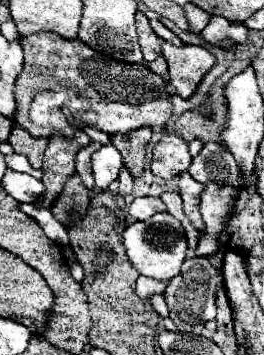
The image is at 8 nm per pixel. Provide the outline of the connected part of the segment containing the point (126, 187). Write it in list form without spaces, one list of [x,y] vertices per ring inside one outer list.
[[[126,167],[120,171],[118,181],[120,181],[120,189],[118,189],[118,193],[120,193],[124,199],[128,199],[128,197],[132,195],[132,183],[134,183],[134,181],[132,181],[132,175],[128,173]]]

